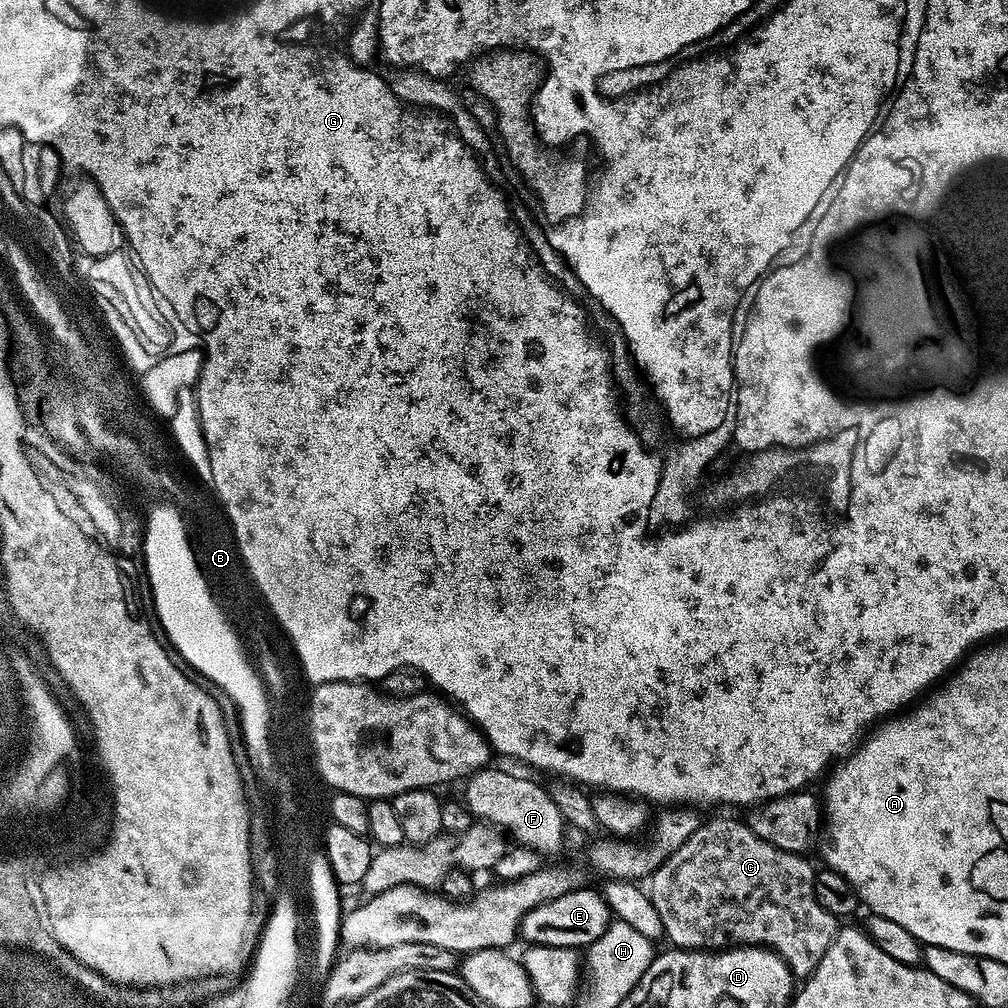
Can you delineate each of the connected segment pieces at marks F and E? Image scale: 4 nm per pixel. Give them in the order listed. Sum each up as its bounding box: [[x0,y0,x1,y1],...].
[[462,766,566,857],[519,887,613,950]]

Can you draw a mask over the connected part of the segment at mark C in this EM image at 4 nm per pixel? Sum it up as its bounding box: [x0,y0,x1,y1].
[650,820,838,978]

